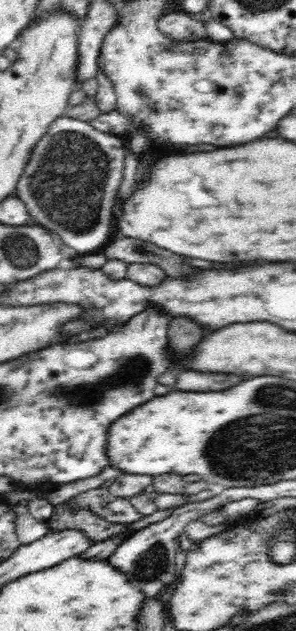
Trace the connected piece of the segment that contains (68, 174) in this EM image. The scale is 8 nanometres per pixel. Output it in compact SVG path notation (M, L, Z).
M59 117L35 145L17 193L39 225L57 231L69 247L81 253L95 251L113 231L113 207L126 155L122 136L101 133L89 122Z

